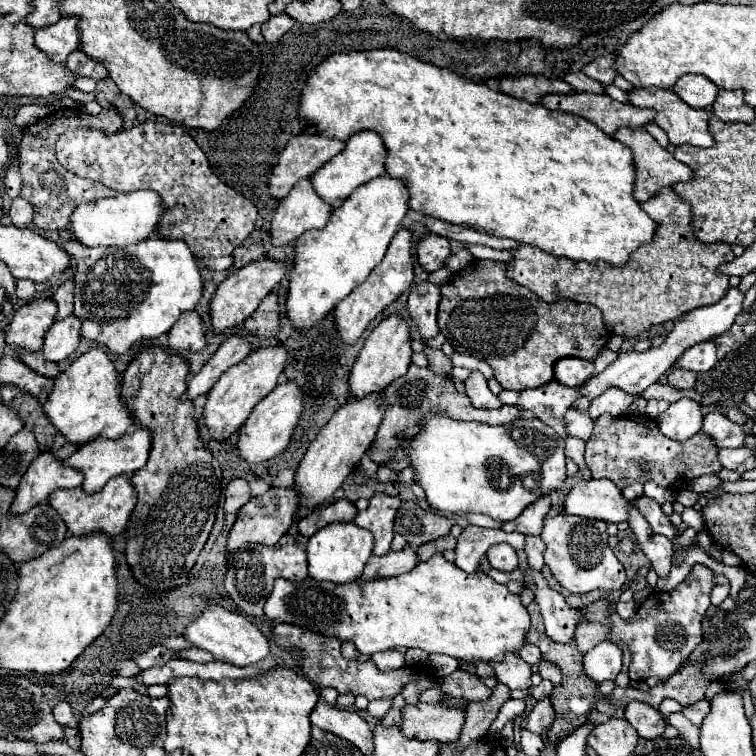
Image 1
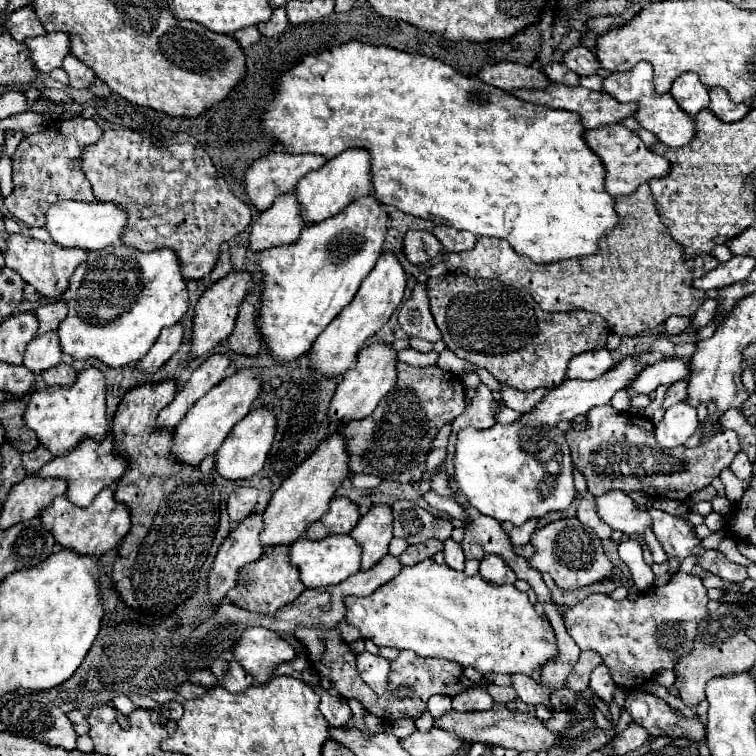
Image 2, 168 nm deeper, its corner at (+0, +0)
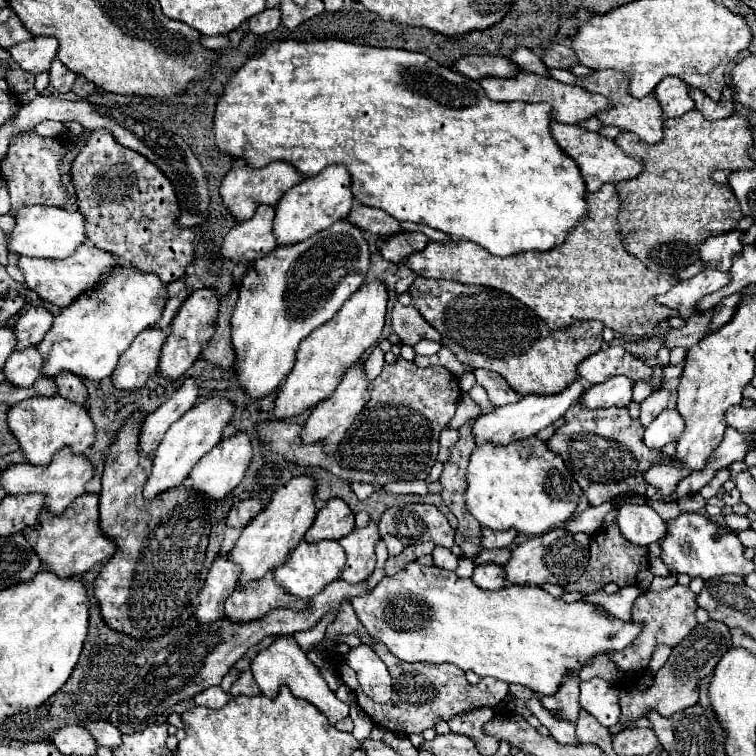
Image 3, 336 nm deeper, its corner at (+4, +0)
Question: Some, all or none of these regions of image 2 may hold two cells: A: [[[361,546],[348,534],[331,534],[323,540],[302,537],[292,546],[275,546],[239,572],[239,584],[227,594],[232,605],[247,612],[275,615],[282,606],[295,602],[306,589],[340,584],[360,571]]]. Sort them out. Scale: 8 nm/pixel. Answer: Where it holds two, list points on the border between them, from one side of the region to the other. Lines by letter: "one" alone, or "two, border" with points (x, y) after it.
A: two, border (289, 546), (288, 561), (297, 570), (300, 581), (307, 588)

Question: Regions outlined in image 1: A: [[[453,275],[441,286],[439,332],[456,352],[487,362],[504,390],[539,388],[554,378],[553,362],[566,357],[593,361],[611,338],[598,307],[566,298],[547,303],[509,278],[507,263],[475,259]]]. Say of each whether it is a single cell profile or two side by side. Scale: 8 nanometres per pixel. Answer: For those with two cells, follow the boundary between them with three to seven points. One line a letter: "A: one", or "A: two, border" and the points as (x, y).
A: one

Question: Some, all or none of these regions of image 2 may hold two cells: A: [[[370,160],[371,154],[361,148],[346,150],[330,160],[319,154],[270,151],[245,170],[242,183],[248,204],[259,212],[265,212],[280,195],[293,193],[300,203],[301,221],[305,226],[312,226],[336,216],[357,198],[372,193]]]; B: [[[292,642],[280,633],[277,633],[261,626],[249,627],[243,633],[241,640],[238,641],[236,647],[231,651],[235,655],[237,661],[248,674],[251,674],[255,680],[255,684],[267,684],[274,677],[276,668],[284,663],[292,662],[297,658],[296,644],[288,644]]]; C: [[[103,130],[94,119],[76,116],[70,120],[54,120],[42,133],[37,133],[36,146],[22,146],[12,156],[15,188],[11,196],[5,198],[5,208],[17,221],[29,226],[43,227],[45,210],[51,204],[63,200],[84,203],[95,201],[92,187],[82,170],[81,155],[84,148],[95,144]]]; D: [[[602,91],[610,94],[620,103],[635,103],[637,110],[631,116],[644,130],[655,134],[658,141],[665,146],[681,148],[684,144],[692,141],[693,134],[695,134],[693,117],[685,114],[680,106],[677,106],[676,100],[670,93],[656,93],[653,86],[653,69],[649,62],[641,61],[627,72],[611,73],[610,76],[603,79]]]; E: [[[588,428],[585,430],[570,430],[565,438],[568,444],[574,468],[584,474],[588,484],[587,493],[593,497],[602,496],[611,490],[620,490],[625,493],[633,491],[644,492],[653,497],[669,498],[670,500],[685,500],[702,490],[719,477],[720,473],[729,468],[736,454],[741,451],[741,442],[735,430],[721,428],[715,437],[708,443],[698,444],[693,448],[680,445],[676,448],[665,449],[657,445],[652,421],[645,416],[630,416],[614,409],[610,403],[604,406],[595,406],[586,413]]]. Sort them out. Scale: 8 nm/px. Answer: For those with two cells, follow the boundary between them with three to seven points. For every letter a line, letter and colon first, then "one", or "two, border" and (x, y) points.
A: two, border (328, 161), (319, 168), (306, 173), (295, 184), (293, 192)
B: one
C: one
D: one
E: one

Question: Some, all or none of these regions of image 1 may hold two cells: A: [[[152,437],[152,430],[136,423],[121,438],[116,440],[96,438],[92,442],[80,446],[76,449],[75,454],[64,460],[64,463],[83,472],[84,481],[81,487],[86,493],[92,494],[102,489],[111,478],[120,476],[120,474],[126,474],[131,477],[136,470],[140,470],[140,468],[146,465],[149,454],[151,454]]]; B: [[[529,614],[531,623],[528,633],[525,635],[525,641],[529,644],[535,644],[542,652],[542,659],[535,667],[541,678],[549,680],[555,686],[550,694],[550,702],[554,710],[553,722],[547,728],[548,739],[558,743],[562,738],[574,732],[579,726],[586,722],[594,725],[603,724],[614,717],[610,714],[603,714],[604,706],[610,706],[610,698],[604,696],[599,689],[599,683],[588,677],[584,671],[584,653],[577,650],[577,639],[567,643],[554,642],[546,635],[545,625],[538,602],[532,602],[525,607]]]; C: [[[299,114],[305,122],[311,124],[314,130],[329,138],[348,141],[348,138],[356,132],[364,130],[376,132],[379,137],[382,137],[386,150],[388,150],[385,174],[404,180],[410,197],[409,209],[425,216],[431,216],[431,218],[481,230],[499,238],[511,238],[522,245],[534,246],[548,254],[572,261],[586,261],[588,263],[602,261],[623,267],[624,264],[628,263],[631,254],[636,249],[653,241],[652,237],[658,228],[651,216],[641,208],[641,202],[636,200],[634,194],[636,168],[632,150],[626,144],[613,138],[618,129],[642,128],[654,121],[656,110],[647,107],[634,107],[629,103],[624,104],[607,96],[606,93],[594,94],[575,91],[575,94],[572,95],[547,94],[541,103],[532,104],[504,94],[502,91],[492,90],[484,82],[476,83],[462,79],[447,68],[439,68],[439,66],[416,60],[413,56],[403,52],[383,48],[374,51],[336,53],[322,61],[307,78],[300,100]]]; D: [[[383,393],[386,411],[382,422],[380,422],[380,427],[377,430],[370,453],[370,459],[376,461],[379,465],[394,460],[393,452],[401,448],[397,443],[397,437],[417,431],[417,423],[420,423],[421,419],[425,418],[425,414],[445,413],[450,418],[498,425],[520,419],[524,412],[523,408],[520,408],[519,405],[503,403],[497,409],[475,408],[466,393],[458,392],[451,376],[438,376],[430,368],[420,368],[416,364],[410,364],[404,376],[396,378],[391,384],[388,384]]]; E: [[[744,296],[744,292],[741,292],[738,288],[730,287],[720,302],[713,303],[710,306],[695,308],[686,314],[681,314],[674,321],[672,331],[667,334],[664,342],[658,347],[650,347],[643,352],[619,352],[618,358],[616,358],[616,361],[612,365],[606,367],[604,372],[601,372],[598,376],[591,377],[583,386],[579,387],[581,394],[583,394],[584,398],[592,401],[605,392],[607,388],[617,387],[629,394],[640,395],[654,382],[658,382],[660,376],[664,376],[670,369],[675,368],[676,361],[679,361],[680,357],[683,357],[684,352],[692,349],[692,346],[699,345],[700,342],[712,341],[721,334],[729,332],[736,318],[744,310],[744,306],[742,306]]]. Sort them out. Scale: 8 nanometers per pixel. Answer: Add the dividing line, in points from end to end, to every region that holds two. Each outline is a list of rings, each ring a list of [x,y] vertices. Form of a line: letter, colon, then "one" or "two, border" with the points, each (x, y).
A: one
B: two, border (543, 659), (547, 659), (560, 670), (560, 683), (555, 687)
C: two, border (540, 103), (548, 109), (579, 115), (594, 123), (612, 137)
D: one
E: one

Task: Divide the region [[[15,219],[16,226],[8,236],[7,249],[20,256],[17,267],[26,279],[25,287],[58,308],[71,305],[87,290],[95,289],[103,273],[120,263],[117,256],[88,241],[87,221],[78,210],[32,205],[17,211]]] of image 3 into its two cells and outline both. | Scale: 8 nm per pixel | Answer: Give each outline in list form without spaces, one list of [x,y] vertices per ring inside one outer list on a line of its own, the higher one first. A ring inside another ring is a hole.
[[[32,205],[22,208],[15,215],[16,226],[7,239],[7,249],[20,257],[46,259],[69,258],[88,241],[86,218],[78,210],[58,206]]]
[[[90,241],[77,247],[76,253],[69,258],[46,259],[24,256],[19,259],[17,267],[26,279],[25,287],[38,294],[41,300],[54,304],[58,308],[71,305],[71,302],[87,290],[95,289],[101,283],[103,273],[120,263],[117,256],[97,248]]]

